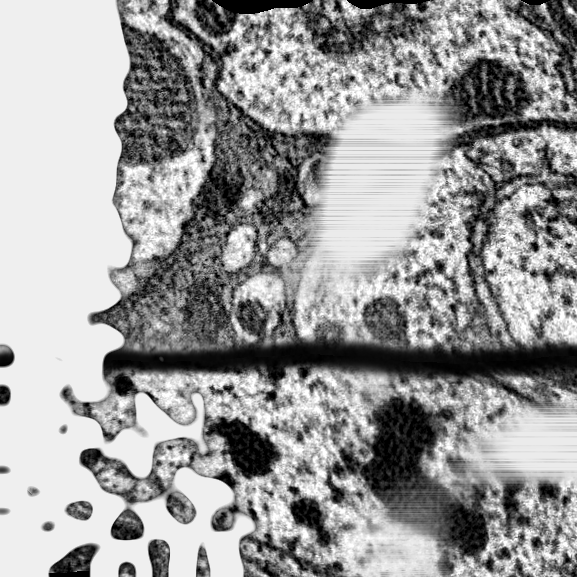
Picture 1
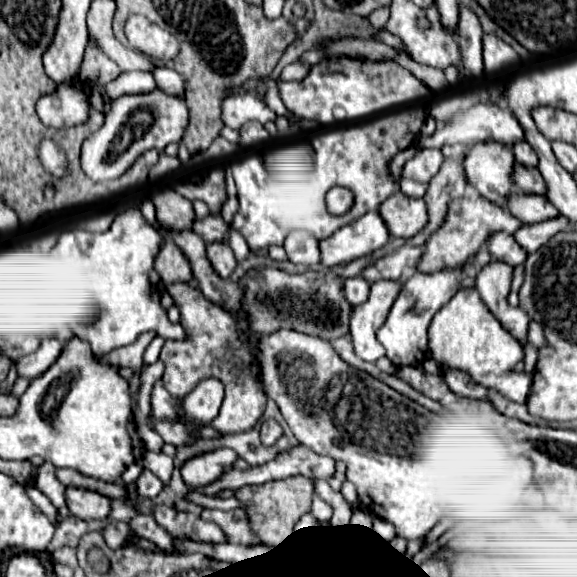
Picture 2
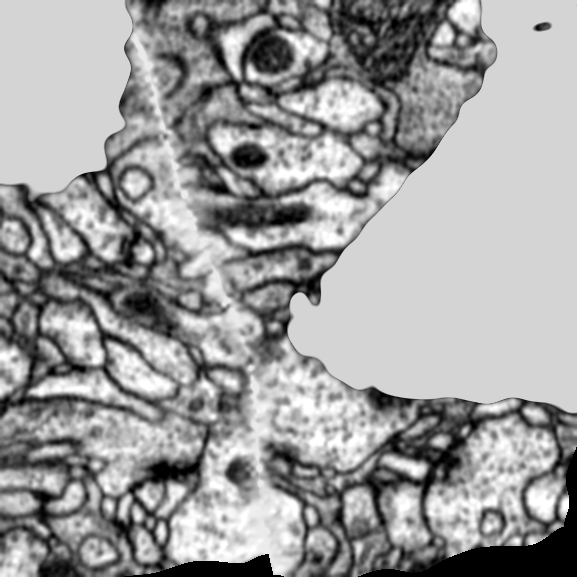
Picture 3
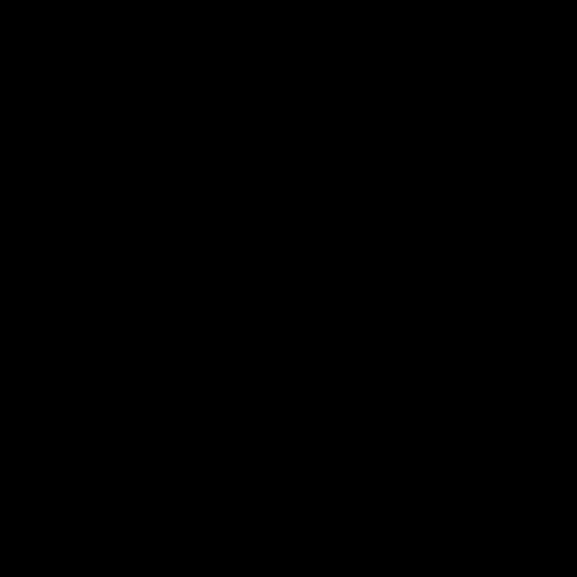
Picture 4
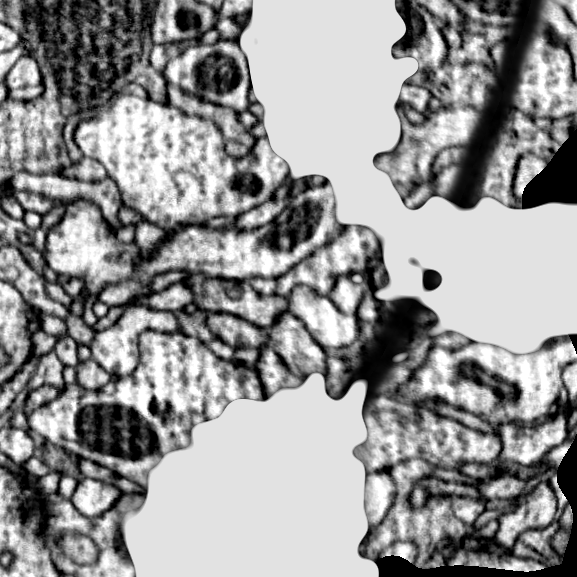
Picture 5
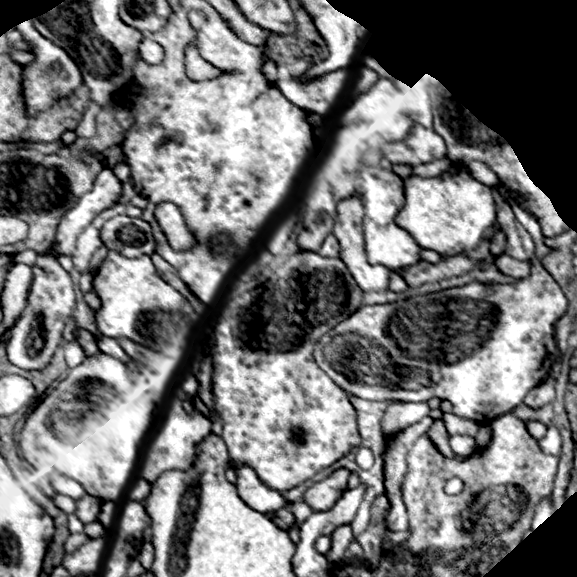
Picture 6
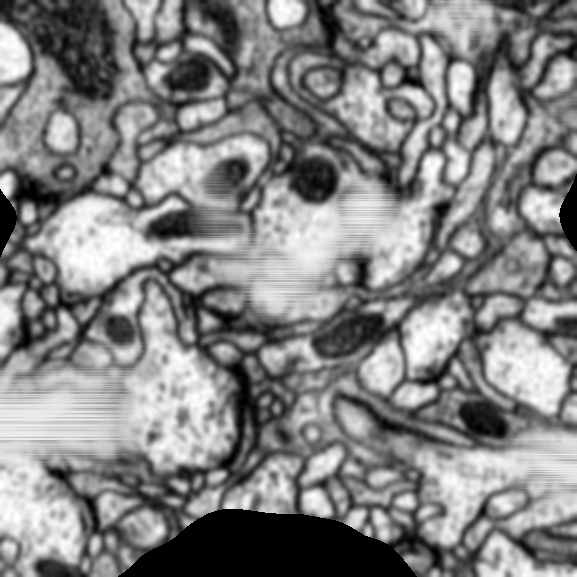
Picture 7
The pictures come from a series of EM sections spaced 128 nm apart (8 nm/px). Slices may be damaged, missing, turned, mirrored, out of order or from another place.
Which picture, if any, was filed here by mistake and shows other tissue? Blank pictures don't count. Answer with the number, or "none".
1

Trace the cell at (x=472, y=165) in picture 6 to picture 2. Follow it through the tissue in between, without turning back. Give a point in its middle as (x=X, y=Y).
(x=534, y=334)

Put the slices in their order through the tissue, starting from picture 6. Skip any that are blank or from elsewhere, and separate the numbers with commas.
6, 2, 7, 3, 5

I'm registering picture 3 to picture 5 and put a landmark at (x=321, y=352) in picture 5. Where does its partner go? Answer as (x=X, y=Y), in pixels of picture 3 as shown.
(x=190, y=300)

